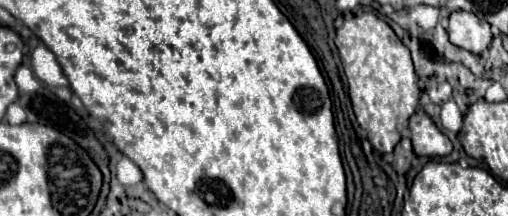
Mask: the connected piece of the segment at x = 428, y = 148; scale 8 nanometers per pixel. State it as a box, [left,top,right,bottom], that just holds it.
[410,109,452,157]

